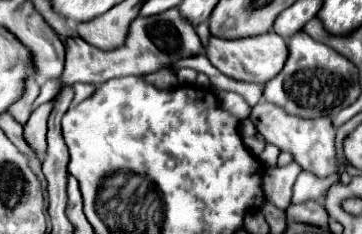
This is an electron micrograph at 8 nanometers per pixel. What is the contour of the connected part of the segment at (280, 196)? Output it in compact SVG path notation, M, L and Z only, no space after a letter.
M296 162L284 168L266 168L266 174L264 174L266 200L276 208L284 210L284 206L288 206L292 200L292 186L298 174L300 174L300 166Z

